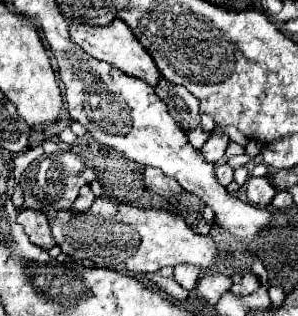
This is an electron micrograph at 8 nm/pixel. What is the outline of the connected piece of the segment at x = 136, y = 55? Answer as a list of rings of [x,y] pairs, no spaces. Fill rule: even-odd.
[[[69,19],[69,37],[73,43],[77,43],[83,51],[87,51],[89,55],[93,55],[95,59],[101,59],[101,61],[107,61],[111,65],[115,65],[119,71],[131,75],[131,77],[137,77],[137,79],[143,79],[147,81],[149,85],[157,85],[157,81],[161,79],[159,75],[159,69],[155,67],[155,61],[151,59],[151,55],[145,51],[143,45],[137,43],[135,35],[131,35],[131,29],[127,27],[125,21],[121,19],[113,19],[109,25],[103,25],[103,27],[97,27],[97,25],[87,25],[87,23],[81,23],[77,19]]]

